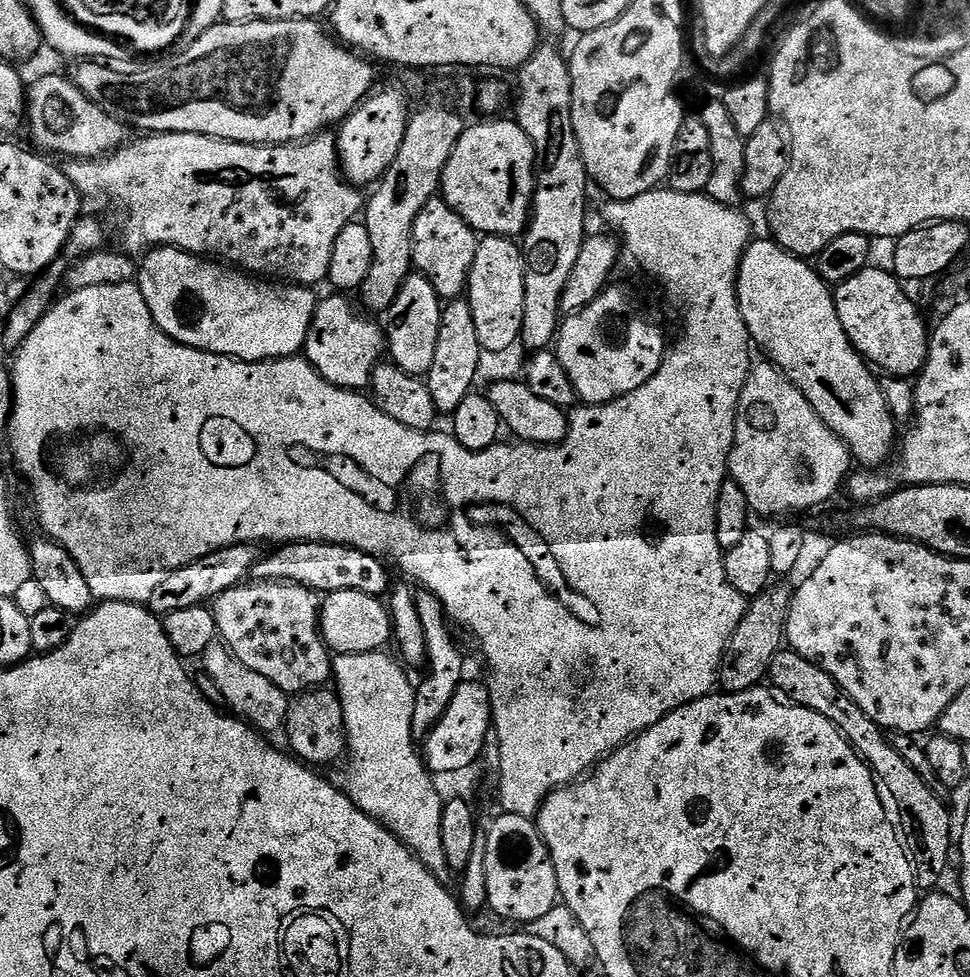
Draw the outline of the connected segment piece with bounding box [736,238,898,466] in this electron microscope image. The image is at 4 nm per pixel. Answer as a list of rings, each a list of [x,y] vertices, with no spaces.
[[[756,238],[744,249],[744,257],[740,259],[740,273],[736,276],[736,293],[742,318],[746,322],[755,347],[759,351],[761,348],[768,355],[765,357],[775,364],[783,372],[784,377],[803,394],[806,402],[814,406],[818,418],[822,418],[828,429],[848,448],[857,465],[883,465],[880,463],[888,455],[889,457],[893,455],[898,444],[896,419],[890,414],[890,406],[886,406],[886,394],[882,390],[877,373],[849,342],[846,330],[842,330],[833,289],[824,283],[824,279],[818,275],[815,267],[807,259],[785,252],[771,238],[765,240]]]

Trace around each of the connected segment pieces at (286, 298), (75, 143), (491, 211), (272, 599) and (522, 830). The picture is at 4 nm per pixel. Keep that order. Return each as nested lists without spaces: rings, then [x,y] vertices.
[[[154,248],[143,260],[138,268],[142,298],[146,298],[146,306],[150,306],[150,314],[157,326],[187,348],[259,364],[261,360],[284,360],[287,356],[295,356],[308,340],[318,303],[318,296],[312,293],[315,291],[311,287],[265,282],[240,270],[229,270],[223,263],[183,252],[181,248]]]
[[[40,76],[27,85],[26,132],[32,135],[37,144],[33,145],[41,153],[70,160],[95,160],[107,156],[124,147],[130,136],[122,121],[86,98],[73,81],[64,76]]]
[[[484,118],[481,124],[465,127],[462,138],[446,162],[440,192],[463,220],[484,236],[523,237],[532,219],[532,196],[536,193],[534,142],[515,119]]]
[[[283,580],[245,582],[226,590],[211,605],[225,648],[242,666],[270,678],[289,694],[323,688],[333,679],[333,653],[320,637],[321,597],[306,586]]]
[[[504,812],[500,814],[493,824],[487,825],[488,837],[486,838],[486,890],[488,891],[489,909],[496,911],[504,920],[513,920],[516,926],[525,926],[549,913],[550,909],[558,904],[560,891],[558,878],[554,874],[552,859],[548,853],[546,842],[540,836],[540,830],[529,817],[519,816]]]

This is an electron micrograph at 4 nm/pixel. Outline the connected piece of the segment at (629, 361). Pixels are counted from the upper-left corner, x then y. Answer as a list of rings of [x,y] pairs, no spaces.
[[[615,284],[600,292],[590,306],[565,315],[554,341],[555,354],[585,405],[608,404],[638,390],[642,382],[654,378],[664,361],[663,330],[644,313],[630,289]]]

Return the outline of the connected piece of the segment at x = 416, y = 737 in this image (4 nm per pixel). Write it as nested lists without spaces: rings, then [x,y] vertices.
[[[423,590],[415,593],[416,605],[418,606],[418,619],[422,621],[422,630],[426,630],[426,652],[428,663],[423,673],[424,681],[415,685],[416,697],[414,698],[414,722],[412,723],[413,741],[423,742],[428,739],[434,726],[446,714],[446,706],[450,706],[450,698],[454,698],[454,690],[463,684],[466,679],[464,673],[464,656],[448,629],[450,617],[444,611],[442,602],[432,592]]]

